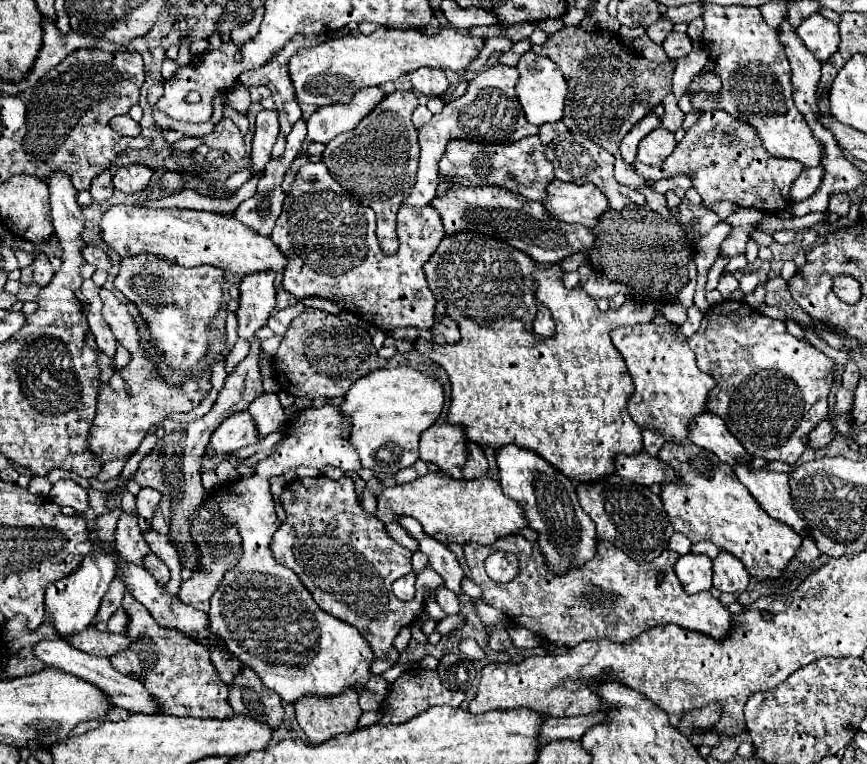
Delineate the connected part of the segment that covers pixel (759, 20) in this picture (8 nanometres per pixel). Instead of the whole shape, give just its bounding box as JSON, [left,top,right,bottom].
[691,2,823,168]

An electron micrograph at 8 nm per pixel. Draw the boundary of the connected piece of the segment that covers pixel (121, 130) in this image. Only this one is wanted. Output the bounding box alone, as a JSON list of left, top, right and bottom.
[111,116,141,136]

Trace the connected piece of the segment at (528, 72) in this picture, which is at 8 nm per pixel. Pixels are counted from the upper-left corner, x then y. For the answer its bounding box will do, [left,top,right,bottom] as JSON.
[515,52,567,126]

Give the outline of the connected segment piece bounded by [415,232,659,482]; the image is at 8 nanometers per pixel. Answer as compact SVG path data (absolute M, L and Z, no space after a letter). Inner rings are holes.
M477 232L445 236L429 262L425 262L423 270L433 296L445 304L449 318L457 322L461 332L457 344L437 344L423 338L415 340L415 348L443 366L449 376L449 424L465 426L469 440L481 446L499 448L503 444L517 444L535 450L575 482L593 482L613 474L613 458L617 454L641 452L641 428L627 412L633 380L625 368L623 356L611 342L609 332L623 324L651 322L659 314L651 302L629 298L621 310L601 312L581 286L565 288L565 270L559 264L537 268L537 262L531 256L525 256L525 252ZM537 302L547 306L555 320L555 336L551 338L541 338L533 332Z

